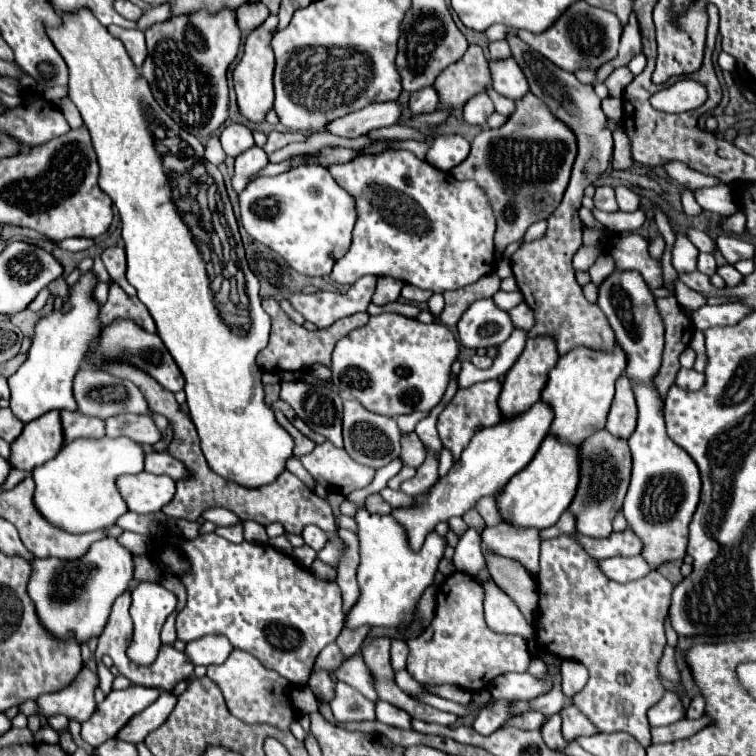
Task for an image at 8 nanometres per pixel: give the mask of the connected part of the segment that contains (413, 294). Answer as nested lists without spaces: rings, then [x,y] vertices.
[[[405,284],[403,290],[401,290],[401,298],[403,298],[403,300],[407,300],[407,302],[417,302],[417,304],[427,302],[427,300],[431,298],[431,294],[433,294],[431,290],[421,290],[421,288],[417,288],[417,286],[411,284]]]

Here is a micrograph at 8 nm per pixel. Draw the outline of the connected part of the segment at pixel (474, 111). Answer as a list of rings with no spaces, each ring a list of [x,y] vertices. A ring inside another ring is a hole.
[[[487,90],[477,94],[477,98],[471,98],[463,106],[463,114],[465,114],[465,122],[467,124],[481,124],[481,126],[485,126],[487,116],[493,114],[493,112],[495,112],[495,108],[493,108],[491,98],[487,96]]]

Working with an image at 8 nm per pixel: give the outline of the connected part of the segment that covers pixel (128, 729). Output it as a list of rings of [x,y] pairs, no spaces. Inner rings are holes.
[[[161,692],[159,698],[151,706],[147,706],[141,714],[133,716],[123,726],[123,730],[117,734],[117,738],[127,740],[127,742],[141,742],[141,740],[145,740],[149,732],[157,730],[169,718],[169,714],[173,712],[175,704],[177,704],[177,696],[175,694]]]

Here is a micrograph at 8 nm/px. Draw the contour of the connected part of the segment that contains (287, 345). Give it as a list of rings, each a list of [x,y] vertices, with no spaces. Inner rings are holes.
[[[263,298],[261,300],[261,306],[263,310],[271,316],[271,336],[269,336],[269,344],[267,348],[263,348],[259,354],[257,354],[257,364],[267,370],[267,372],[275,372],[275,370],[309,370],[313,364],[325,364],[329,366],[331,364],[331,352],[335,348],[335,344],[345,336],[349,334],[351,330],[355,328],[361,328],[367,324],[369,320],[369,314],[353,314],[353,316],[347,316],[347,318],[341,318],[337,320],[333,326],[329,328],[323,328],[323,330],[307,330],[299,324],[295,324],[279,306],[279,302],[275,298]]]

